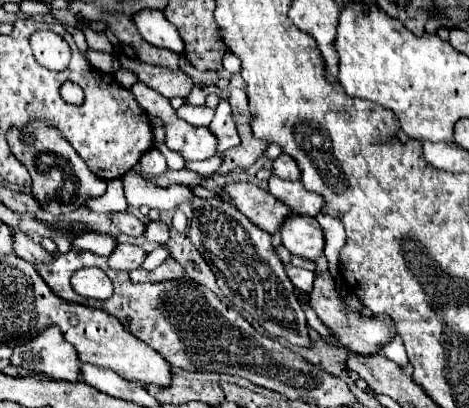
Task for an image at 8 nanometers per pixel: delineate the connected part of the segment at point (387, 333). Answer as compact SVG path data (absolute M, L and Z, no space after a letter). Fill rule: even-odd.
M330 272L316 274L314 288L312 288L308 300L310 300L310 306L314 308L314 312L318 314L318 318L332 330L332 334L338 338L338 342L354 354L362 354L362 356L378 354L382 350L382 346L392 342L392 338L396 336L394 320L390 316L386 316L386 314L362 316L360 312L346 306L346 302L340 298L340 294L336 290L336 280L332 278Z

